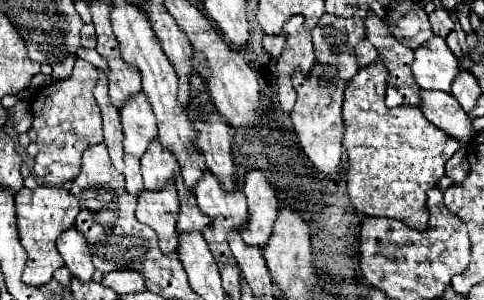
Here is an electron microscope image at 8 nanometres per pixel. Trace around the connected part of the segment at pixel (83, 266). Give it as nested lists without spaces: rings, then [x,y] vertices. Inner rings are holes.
[[[75,228],[65,230],[65,234],[61,234],[61,238],[57,238],[57,250],[63,256],[69,272],[79,282],[87,284],[93,280],[95,266],[91,262],[91,254],[89,254],[89,248],[87,248],[83,234],[79,234]]]

